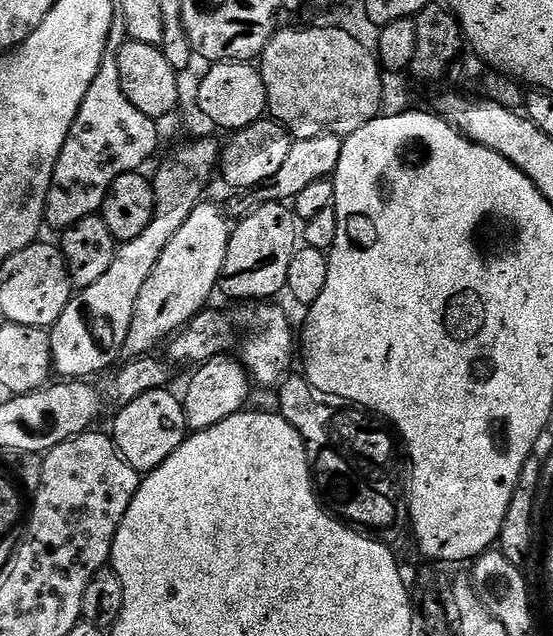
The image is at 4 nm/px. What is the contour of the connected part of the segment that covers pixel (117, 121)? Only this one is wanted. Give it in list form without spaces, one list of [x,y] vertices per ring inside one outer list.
[[[117,17],[108,34],[100,77],[94,81],[92,94],[82,101],[82,109],[78,109],[78,117],[74,117],[74,125],[70,125],[66,145],[62,145],[58,165],[54,169],[44,210],[44,222],[49,228],[67,229],[97,214],[103,208],[114,181],[131,171],[140,171],[160,143],[157,120],[146,117],[146,113],[138,113],[138,109],[126,101],[126,93],[122,93],[116,55],[127,39],[124,20]]]

